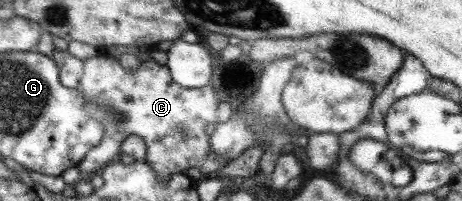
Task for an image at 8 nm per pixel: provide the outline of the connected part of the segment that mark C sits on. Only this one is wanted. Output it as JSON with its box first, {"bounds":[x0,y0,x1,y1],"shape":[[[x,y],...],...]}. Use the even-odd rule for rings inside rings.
{"bounds":[50,50,231,183],"shape":[[[55,50],[50,58],[58,65],[59,83],[67,89],[79,92],[86,101],[84,110],[96,119],[104,129],[100,142],[92,147],[81,160],[77,168],[89,171],[92,175],[98,173],[101,166],[107,164],[113,155],[119,153],[120,141],[127,135],[138,135],[145,144],[144,162],[155,172],[156,178],[165,183],[173,174],[185,173],[189,167],[197,167],[201,174],[216,172],[231,159],[216,154],[210,146],[210,135],[219,118],[219,93],[213,87],[203,86],[199,89],[185,89],[172,81],[168,67],[157,64],[154,60],[140,61],[134,70],[123,69],[119,62],[110,56],[95,55],[85,60],[75,58],[71,54]],[[175,125],[185,125],[187,135],[177,133]]]}

